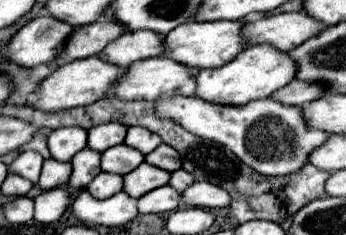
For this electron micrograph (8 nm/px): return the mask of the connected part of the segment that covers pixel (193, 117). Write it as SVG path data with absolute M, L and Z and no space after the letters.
M171 95L167 99L159 99L157 103L159 115L165 119L175 119L175 123L197 137L221 143L247 167L267 177L281 177L299 171L307 163L311 151L329 139L329 133L303 123L303 113L299 107L283 105L275 99L263 99L243 107L219 107L213 103L203 103L199 97Z

